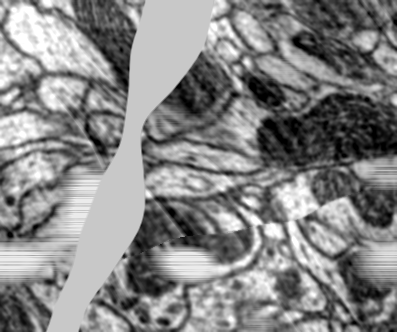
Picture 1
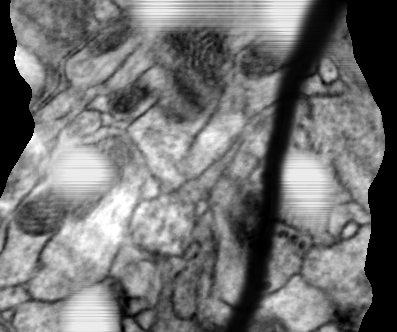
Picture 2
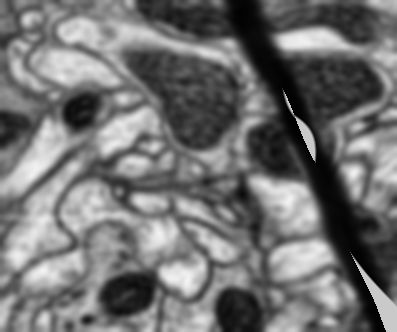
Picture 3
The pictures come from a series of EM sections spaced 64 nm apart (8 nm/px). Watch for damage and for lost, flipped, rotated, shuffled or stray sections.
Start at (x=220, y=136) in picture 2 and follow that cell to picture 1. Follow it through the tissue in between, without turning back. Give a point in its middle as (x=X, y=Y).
(x=204, y=157)

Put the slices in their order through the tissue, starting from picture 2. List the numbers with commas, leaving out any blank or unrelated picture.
2, 1, 3

